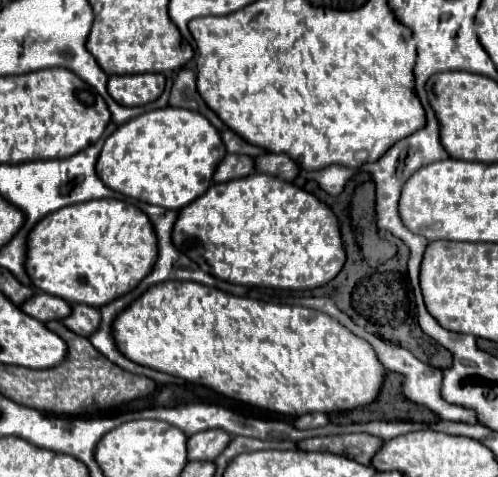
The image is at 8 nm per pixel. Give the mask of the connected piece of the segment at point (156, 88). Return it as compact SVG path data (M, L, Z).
M140 73L140 75L112 75L108 79L108 93L120 105L146 105L156 101L166 85L162 73Z

